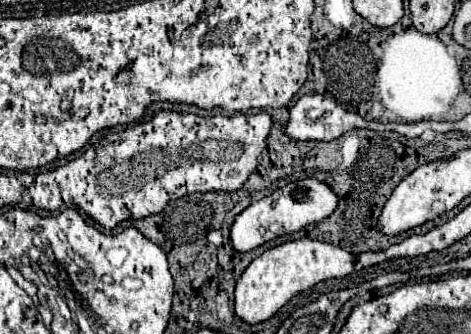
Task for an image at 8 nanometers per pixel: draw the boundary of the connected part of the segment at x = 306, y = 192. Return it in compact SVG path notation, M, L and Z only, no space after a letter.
M306 178L298 182L290 182L284 188L274 190L270 196L250 204L244 208L230 228L230 244L236 252L248 252L254 250L282 234L292 234L308 224L316 224L330 216L338 206L338 196L320 180Z

